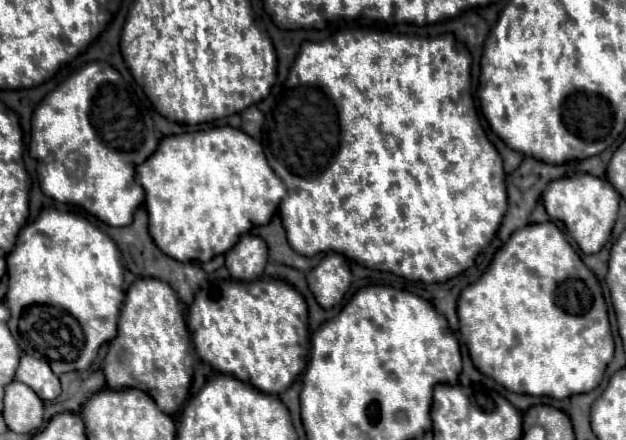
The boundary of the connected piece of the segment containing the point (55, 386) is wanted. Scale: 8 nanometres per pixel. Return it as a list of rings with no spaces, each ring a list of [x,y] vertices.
[[[22,356],[20,366],[16,370],[16,380],[30,386],[40,400],[54,400],[60,394],[58,376],[50,370],[46,360],[34,356]]]

